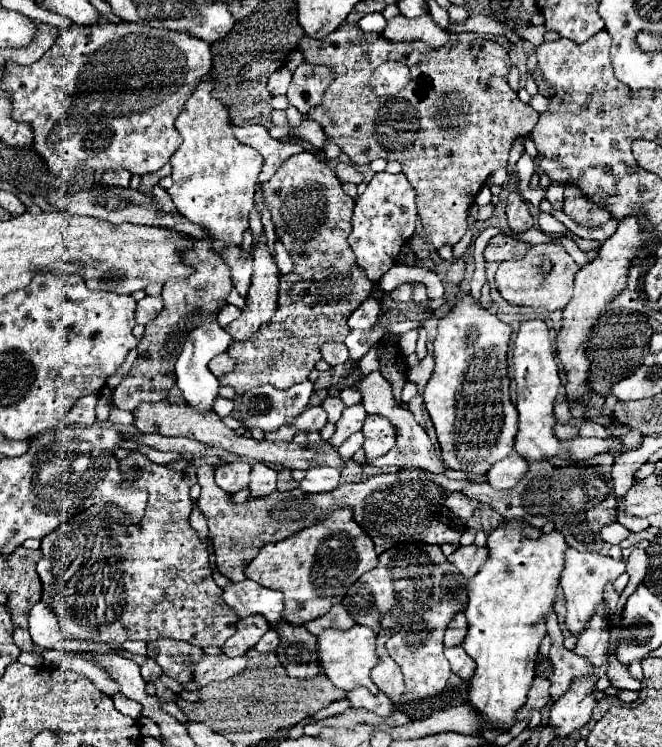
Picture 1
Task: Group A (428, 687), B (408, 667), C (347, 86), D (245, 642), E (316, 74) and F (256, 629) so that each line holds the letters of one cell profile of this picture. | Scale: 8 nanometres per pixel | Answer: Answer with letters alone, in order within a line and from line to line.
A B
C
D F
E

